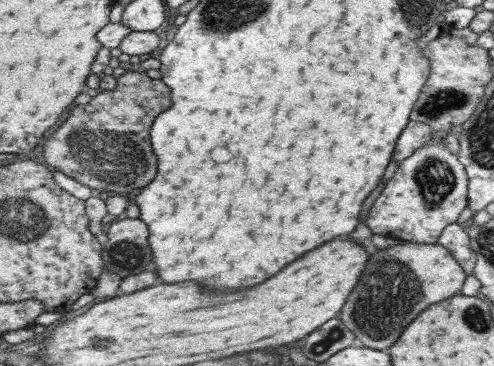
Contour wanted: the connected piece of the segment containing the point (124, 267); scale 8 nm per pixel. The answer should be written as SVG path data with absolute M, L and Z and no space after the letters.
M141 217L126 218L106 230L109 240L105 244L106 266L124 279L128 276L157 270L153 248L149 242L151 230Z

